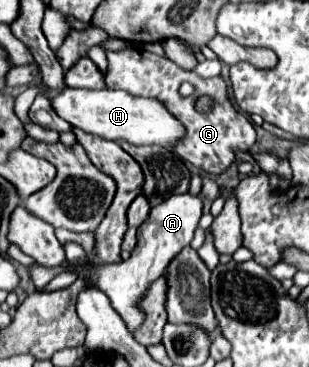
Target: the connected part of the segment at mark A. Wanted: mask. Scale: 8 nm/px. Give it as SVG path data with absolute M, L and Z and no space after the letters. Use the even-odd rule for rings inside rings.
M173 194L167 200L163 200L159 206L153 206L149 212L149 218L139 226L139 236L137 236L137 246L131 252L131 256L123 262L117 264L99 264L93 268L83 268L79 270L79 276L91 278L99 290L103 290L113 308L121 314L121 318L127 322L129 332L139 328L143 322L143 312L135 306L139 298L143 298L145 290L153 280L157 280L171 260L193 240L193 232L197 228L197 222L201 218L201 198L193 194Z

